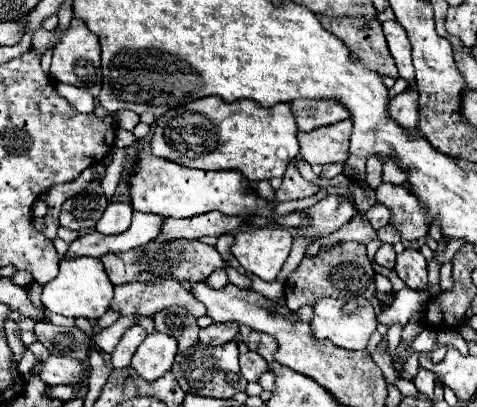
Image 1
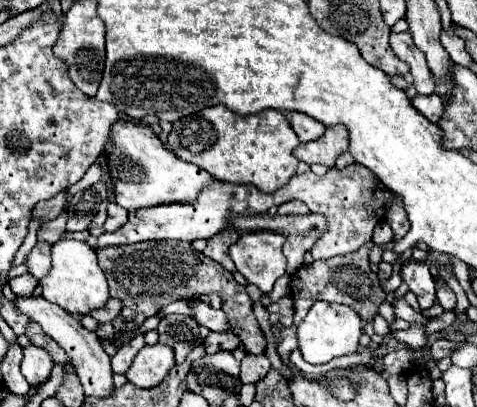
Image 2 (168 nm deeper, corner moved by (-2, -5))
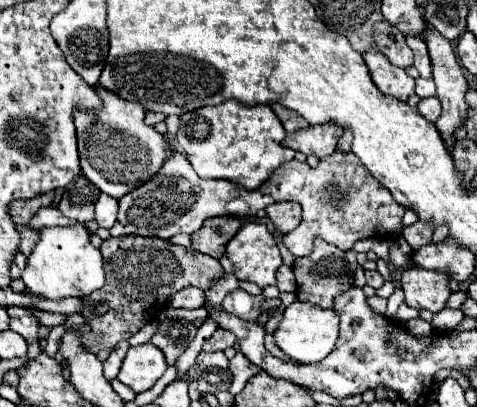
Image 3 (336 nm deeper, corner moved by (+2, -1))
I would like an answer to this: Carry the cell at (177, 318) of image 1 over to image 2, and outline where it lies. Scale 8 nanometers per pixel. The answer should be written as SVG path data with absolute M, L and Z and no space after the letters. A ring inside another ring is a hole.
M184 315L162 317L162 321L158 325L158 333L160 333L160 343L174 349L176 363L182 363L186 359L186 355L196 345L202 343L196 321L192 317L184 317Z

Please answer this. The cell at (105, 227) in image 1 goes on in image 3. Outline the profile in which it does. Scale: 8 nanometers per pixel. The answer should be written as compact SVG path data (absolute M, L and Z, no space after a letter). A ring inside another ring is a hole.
M102 193L96 201L96 221L98 221L98 225L110 229L116 223L116 215L118 215L118 201Z

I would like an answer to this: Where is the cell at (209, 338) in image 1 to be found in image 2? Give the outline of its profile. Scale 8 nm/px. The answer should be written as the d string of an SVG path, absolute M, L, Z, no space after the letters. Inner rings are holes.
M222 331L222 333L210 333L210 335L204 339L206 353L234 351L234 349L238 349L238 345L240 345L240 339L238 339L238 335L234 335L234 333L228 333L228 331Z

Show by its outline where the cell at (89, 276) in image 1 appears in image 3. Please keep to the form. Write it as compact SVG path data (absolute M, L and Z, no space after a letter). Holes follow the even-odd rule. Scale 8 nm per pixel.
M84 225L74 227L44 227L22 277L26 289L44 299L86 297L104 285L102 253L90 243L90 233Z

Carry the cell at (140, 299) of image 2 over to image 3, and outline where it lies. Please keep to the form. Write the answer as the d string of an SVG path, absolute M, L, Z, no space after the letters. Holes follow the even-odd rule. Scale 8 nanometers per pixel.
M110 237L102 241L102 257L104 257L104 271L106 271L106 283L100 291L84 297L88 301L88 307L96 307L98 303L108 305L108 311L104 315L94 313L92 309L86 309L82 315L86 317L88 325L92 327L90 335L84 335L84 347L92 349L92 353L98 353L102 361L108 359L110 351L118 345L122 339L130 339L138 329L148 323L144 321L144 313L150 313L150 307L164 309L170 295L180 291L182 287L200 287L208 291L214 281L222 279L224 269L218 259L196 253L194 249L174 245L168 239L156 239L156 237Z

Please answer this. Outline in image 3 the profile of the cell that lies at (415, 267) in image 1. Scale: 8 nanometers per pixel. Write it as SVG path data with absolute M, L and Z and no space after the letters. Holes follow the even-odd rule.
M418 265L406 267L400 277L406 303L416 309L430 309L432 313L438 313L450 297L448 279L450 277L440 271L428 271Z

